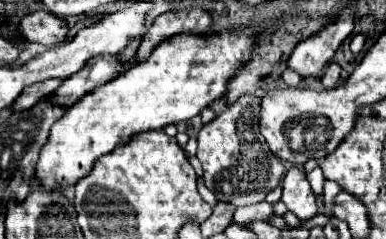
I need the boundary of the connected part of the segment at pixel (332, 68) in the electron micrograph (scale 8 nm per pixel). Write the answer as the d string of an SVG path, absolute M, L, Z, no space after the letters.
M329 63L327 69L323 71L323 77L321 77L321 83L325 85L325 89L333 89L339 81L339 73L341 73L341 67L339 63Z

